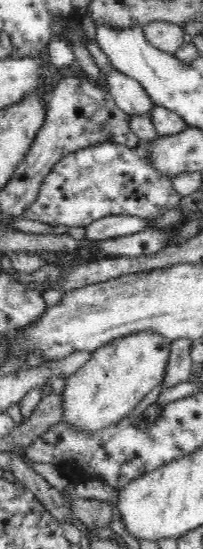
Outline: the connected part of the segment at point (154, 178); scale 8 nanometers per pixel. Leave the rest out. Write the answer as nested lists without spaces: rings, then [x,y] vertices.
[[[101,142],[63,156],[41,182],[39,196],[23,211],[22,218],[37,220],[52,226],[82,226],[113,214],[125,214],[155,220],[179,205],[179,196],[170,178],[166,178],[150,162],[150,154],[139,145],[128,148],[115,143]]]

